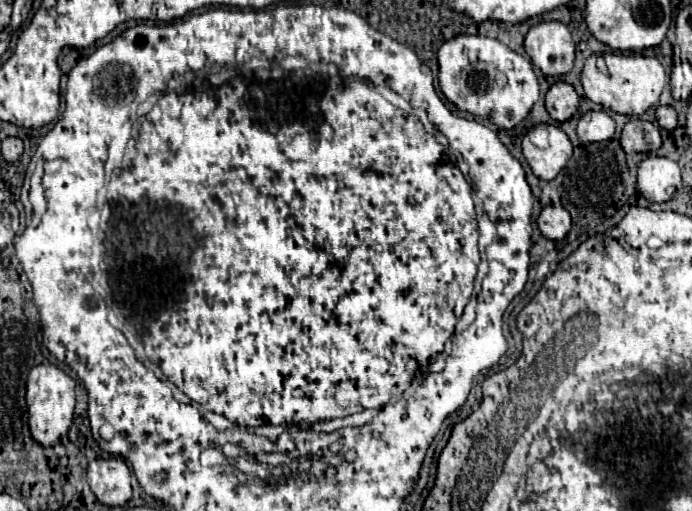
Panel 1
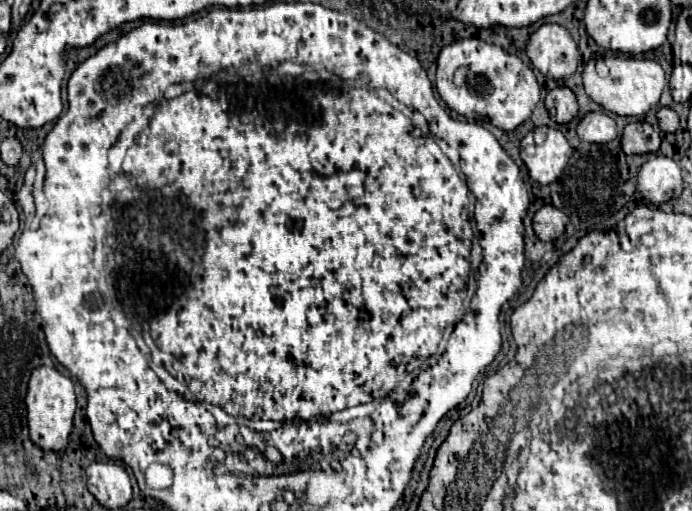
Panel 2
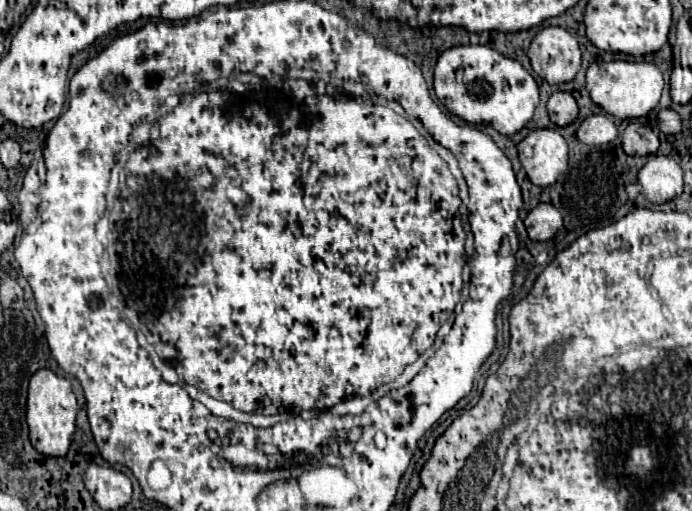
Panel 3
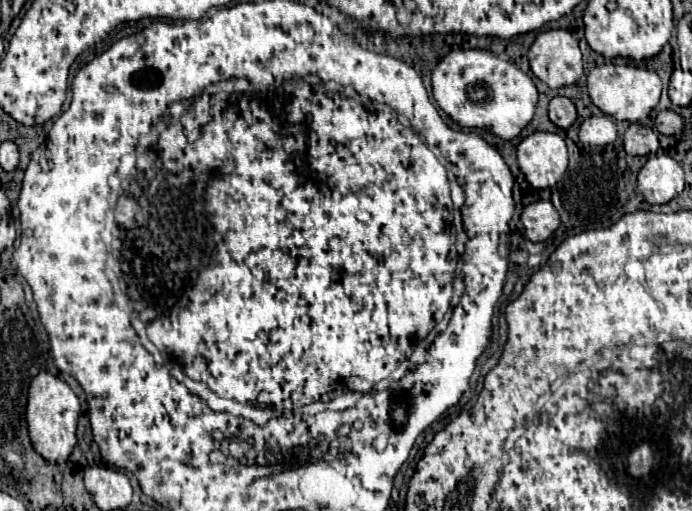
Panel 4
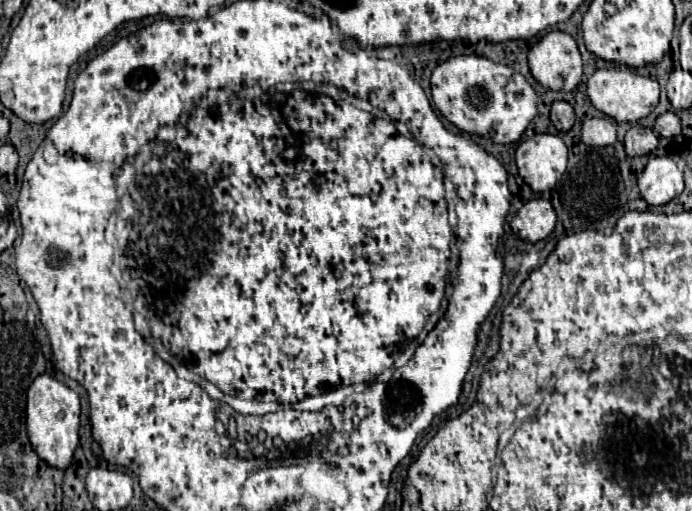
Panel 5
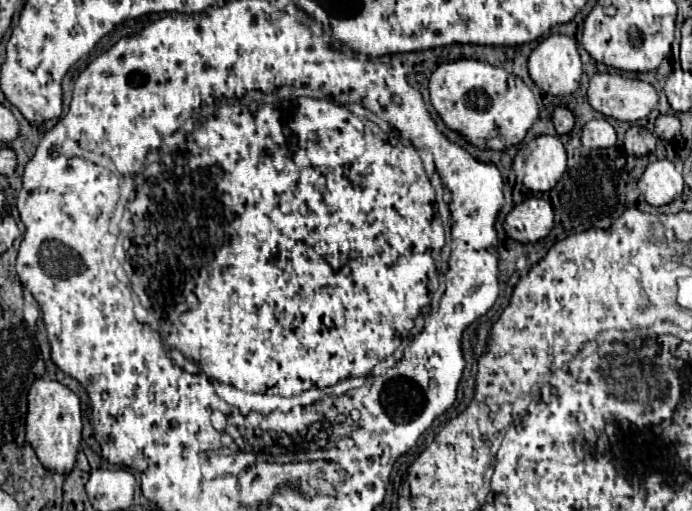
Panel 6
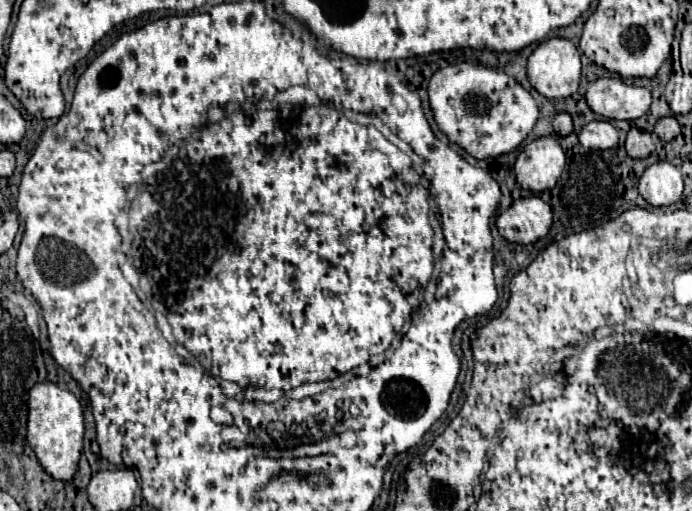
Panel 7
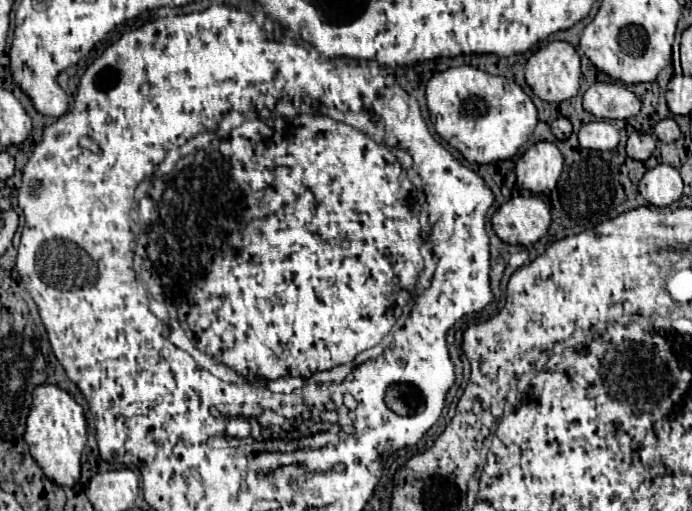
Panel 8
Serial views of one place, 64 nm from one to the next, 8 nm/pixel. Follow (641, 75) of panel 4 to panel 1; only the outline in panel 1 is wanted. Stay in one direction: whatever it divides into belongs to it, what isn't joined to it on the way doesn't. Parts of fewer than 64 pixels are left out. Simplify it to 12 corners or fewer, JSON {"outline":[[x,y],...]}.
{"outline":[[590,56],[584,94],[626,116],[658,104],[666,72],[658,58]]}

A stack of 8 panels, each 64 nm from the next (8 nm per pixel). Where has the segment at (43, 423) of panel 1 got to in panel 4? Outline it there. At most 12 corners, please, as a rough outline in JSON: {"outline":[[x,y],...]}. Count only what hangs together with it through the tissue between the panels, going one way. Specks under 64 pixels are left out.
{"outline":[[40,372],[28,390],[34,450],[66,462],[80,414],[72,388]]}

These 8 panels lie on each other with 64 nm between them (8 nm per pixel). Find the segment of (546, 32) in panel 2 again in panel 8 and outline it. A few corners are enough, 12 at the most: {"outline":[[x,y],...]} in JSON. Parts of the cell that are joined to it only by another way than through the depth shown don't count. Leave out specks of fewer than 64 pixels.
{"outline":[[554,40],[536,50],[526,82],[544,102],[578,94],[580,56]]}

